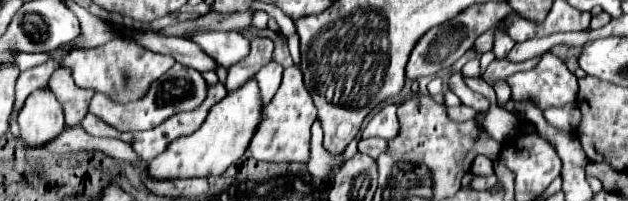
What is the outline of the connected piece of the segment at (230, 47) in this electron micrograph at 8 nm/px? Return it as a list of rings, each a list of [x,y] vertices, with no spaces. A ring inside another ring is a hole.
[[[200,31],[192,33],[190,41],[198,43],[222,67],[236,65],[236,61],[242,61],[250,53],[250,39],[236,31]]]

